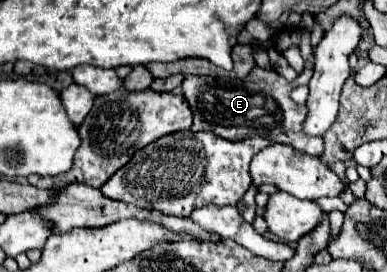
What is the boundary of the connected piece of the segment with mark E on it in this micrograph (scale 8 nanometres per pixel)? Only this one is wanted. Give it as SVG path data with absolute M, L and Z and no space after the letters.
M305 64L305 70L297 76L297 80L287 82L275 70L253 68L253 72L243 80L229 78L211 78L211 76L185 76L183 94L193 112L193 130L211 130L227 140L245 140L251 136L265 136L273 142L289 144L299 152L307 152L313 156L323 154L323 138L321 136L305 136L301 122L305 122L307 106L299 106L291 100L291 90L307 84L313 76L313 64Z

